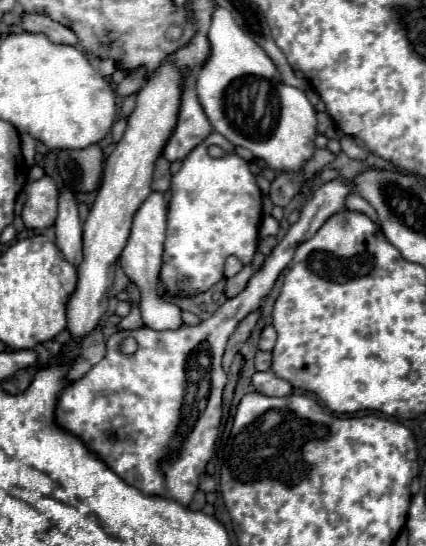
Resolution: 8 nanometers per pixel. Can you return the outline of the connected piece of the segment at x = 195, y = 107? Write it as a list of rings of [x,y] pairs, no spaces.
[[[190,75],[186,79],[184,93],[182,93],[178,125],[176,125],[170,141],[164,147],[164,157],[168,161],[182,161],[196,145],[200,145],[200,141],[204,141],[212,133],[212,125],[210,125],[202,105],[196,99],[194,83],[196,83],[196,77]]]

